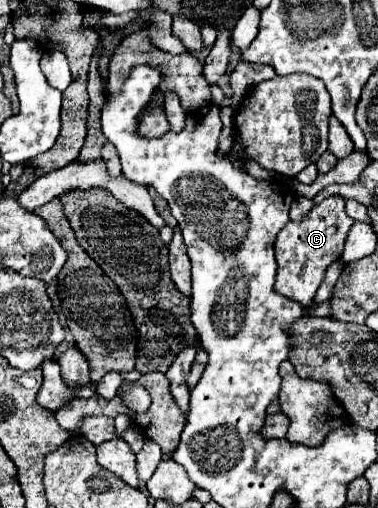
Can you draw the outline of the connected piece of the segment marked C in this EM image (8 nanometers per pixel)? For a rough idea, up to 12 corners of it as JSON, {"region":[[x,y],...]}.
{"region":[[330,195],[274,245],[276,291],[310,307],[352,223]]}

